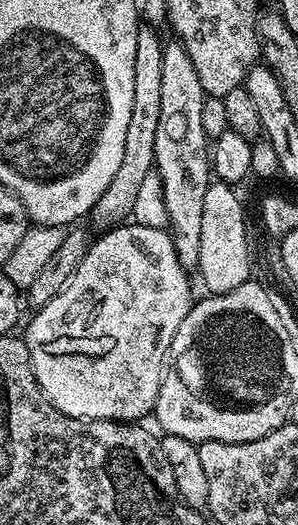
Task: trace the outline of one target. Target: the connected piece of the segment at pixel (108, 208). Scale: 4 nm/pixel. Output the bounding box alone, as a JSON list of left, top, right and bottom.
[91,27,165,231]

